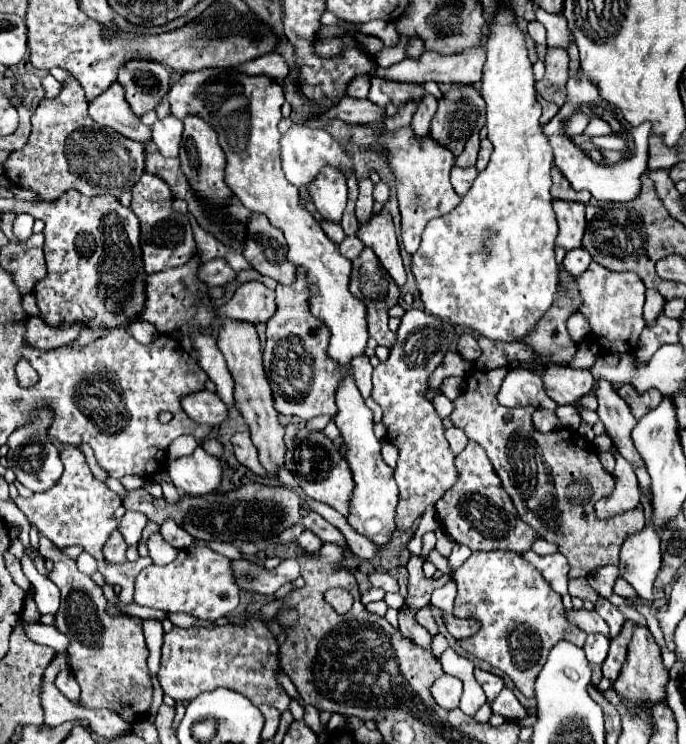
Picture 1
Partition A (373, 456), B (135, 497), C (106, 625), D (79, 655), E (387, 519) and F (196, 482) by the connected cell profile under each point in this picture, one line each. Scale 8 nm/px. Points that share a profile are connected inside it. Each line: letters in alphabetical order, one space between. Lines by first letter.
A E
B
C D
F

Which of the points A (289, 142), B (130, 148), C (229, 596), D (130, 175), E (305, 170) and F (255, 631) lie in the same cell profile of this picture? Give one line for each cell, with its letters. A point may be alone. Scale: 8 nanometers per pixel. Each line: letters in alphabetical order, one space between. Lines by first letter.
A E
B D
C
F

